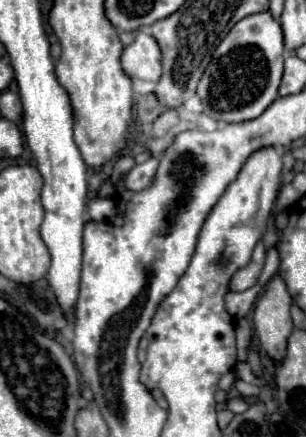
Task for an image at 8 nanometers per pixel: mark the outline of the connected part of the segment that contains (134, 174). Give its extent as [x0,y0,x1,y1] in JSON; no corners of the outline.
[124,157,158,191]

